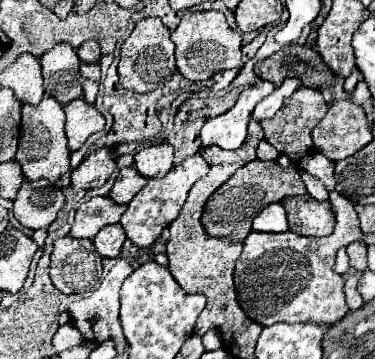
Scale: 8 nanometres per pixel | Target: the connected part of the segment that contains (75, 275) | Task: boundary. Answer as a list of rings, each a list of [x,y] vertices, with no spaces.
[[[66,235],[54,241],[50,277],[62,293],[94,291],[102,279],[102,257],[90,239]]]

